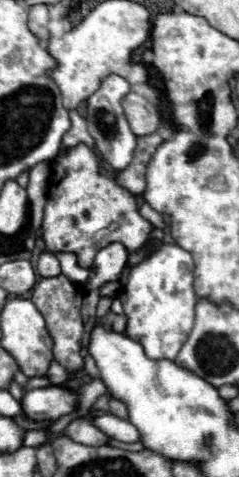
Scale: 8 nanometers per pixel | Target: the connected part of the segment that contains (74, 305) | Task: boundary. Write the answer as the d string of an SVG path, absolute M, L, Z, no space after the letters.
M63 274L53 278L41 278L35 288L31 290L31 300L37 306L37 310L45 318L45 326L49 332L49 338L53 342L53 358L67 368L67 372L77 370L83 366L83 358L79 356L79 342L85 332L83 320L81 320L81 302L83 302L85 290L69 282Z

